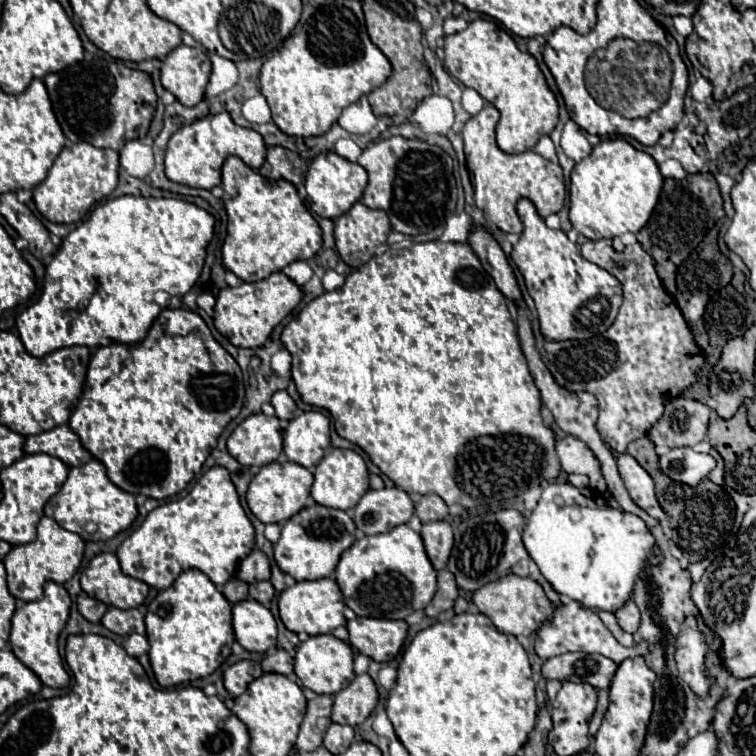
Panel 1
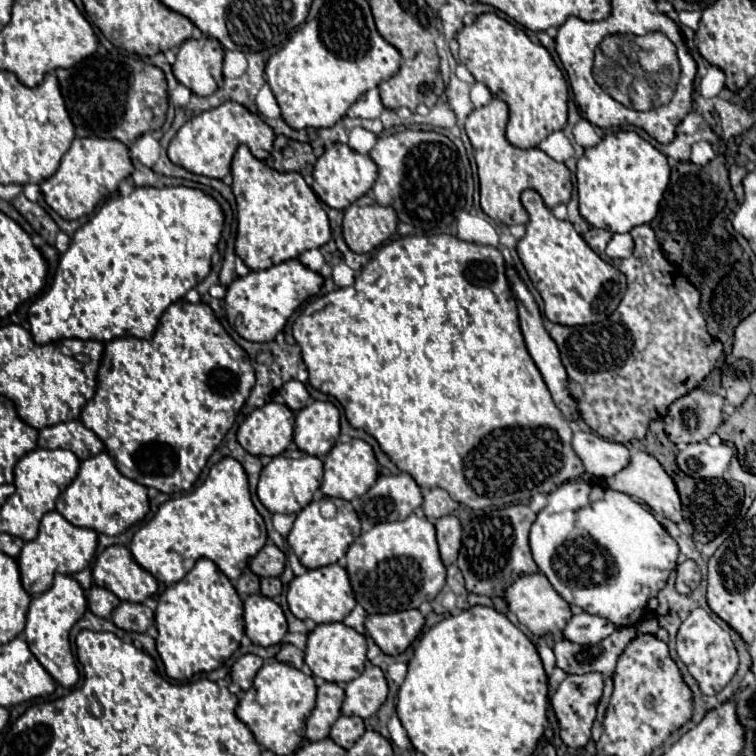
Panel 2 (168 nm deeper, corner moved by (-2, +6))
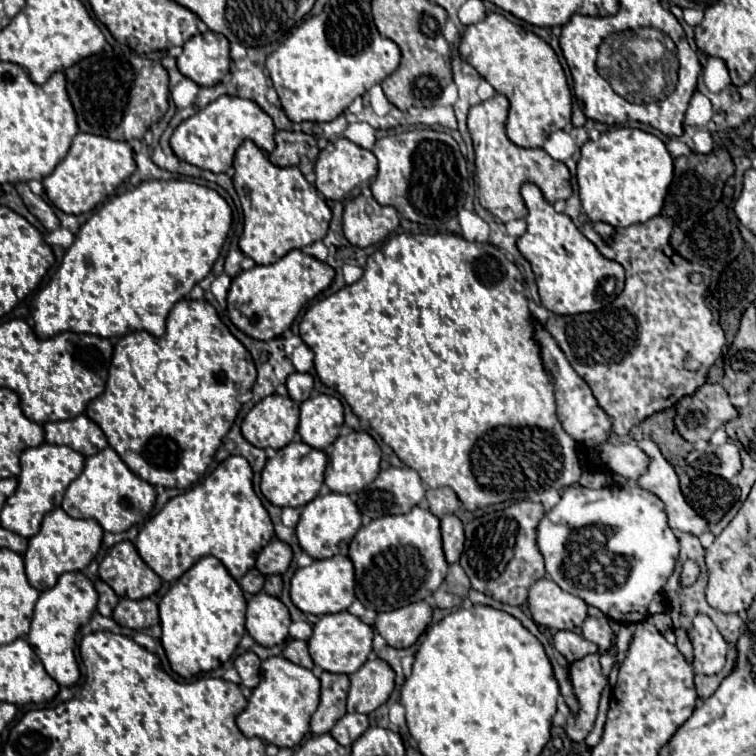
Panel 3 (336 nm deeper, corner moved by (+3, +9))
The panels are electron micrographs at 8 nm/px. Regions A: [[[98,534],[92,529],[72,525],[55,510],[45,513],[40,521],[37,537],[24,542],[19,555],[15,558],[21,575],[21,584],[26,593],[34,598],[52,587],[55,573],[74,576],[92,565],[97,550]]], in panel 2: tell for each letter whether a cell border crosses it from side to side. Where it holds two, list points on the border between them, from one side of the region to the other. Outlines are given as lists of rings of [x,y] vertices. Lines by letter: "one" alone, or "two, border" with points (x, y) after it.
A: one

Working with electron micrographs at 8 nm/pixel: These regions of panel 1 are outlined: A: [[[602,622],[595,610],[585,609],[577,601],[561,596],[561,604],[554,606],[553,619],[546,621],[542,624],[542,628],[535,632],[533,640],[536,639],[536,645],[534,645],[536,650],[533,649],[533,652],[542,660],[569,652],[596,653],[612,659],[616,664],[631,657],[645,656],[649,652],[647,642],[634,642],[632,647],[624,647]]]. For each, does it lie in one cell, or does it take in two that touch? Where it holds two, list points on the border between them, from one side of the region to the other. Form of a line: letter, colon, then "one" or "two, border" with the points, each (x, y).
A: one

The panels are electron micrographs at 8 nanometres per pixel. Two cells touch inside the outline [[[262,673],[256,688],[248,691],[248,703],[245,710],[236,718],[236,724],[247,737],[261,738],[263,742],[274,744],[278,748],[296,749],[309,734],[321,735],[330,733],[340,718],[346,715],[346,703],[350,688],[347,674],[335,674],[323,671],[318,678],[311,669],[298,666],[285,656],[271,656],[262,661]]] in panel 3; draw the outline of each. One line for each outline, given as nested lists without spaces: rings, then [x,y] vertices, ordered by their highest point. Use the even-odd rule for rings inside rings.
[[[283,655],[262,661],[261,669],[259,684],[248,691],[247,706],[236,724],[245,736],[261,738],[266,745],[296,749],[310,734],[310,721],[320,703],[320,678]]]
[[[323,671],[320,677],[320,703],[310,721],[310,734],[330,733],[340,718],[346,715],[346,703],[350,688],[347,674]]]

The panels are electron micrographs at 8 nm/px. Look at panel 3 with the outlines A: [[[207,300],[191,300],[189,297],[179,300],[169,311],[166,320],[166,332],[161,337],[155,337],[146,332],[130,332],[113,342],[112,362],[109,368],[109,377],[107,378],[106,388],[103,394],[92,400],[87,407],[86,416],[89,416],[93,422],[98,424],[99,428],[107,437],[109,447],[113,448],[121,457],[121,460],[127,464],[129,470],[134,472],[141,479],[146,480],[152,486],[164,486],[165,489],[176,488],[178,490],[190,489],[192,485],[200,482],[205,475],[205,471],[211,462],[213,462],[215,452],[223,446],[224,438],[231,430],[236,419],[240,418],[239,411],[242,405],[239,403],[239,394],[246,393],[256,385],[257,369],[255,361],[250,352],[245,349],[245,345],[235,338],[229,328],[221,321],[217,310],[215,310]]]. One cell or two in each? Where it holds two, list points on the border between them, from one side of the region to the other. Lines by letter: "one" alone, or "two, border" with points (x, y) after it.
A: one

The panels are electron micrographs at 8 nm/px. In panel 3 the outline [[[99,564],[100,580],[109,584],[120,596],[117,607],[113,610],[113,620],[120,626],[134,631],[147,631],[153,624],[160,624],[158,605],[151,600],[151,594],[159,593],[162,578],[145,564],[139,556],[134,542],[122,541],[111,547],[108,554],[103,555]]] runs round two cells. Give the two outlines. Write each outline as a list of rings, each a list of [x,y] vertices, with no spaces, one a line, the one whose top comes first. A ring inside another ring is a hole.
[[[118,542],[102,559],[99,579],[109,584],[120,598],[141,600],[159,593],[162,578],[145,564],[134,542]]]
[[[150,597],[141,600],[120,598],[112,617],[120,626],[136,632],[146,632],[153,624],[160,624],[158,605]]]

